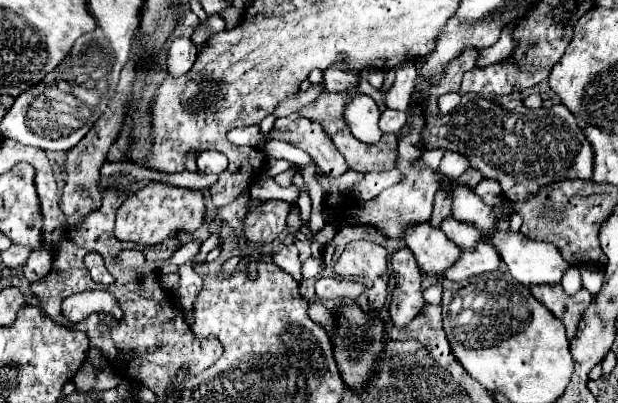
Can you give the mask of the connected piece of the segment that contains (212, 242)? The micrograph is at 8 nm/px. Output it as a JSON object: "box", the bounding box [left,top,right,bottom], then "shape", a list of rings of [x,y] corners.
{"box":[192,234,220,261],"shape":[[[213,234],[206,241],[204,241],[200,247],[200,253],[192,259],[192,261],[202,261],[206,258],[208,253],[213,250],[220,242],[220,236]]]}

